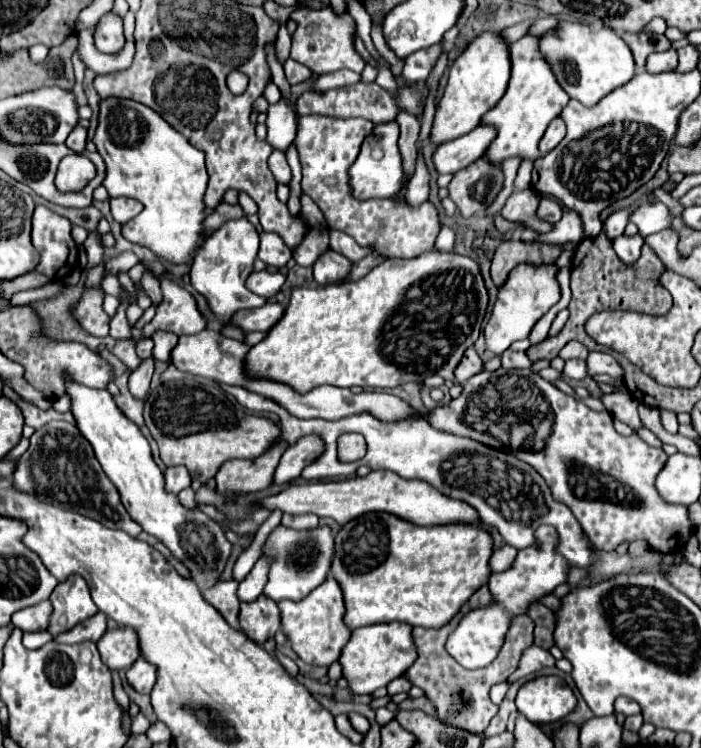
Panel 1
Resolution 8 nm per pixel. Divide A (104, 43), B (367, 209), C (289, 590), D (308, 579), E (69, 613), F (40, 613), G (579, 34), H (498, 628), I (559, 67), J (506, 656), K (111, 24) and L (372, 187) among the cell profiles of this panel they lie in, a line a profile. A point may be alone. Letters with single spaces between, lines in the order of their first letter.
A K
B
C D
E
F
G I
H
J
L

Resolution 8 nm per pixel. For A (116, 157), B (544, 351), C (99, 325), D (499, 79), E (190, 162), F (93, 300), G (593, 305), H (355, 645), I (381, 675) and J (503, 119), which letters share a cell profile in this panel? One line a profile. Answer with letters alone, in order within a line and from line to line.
A E
B G
C F
D
H I
J

